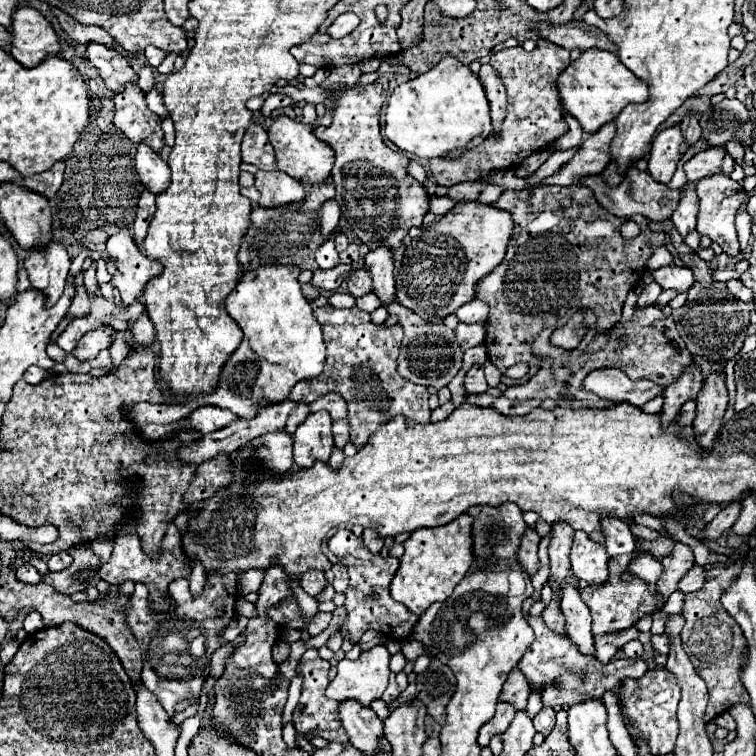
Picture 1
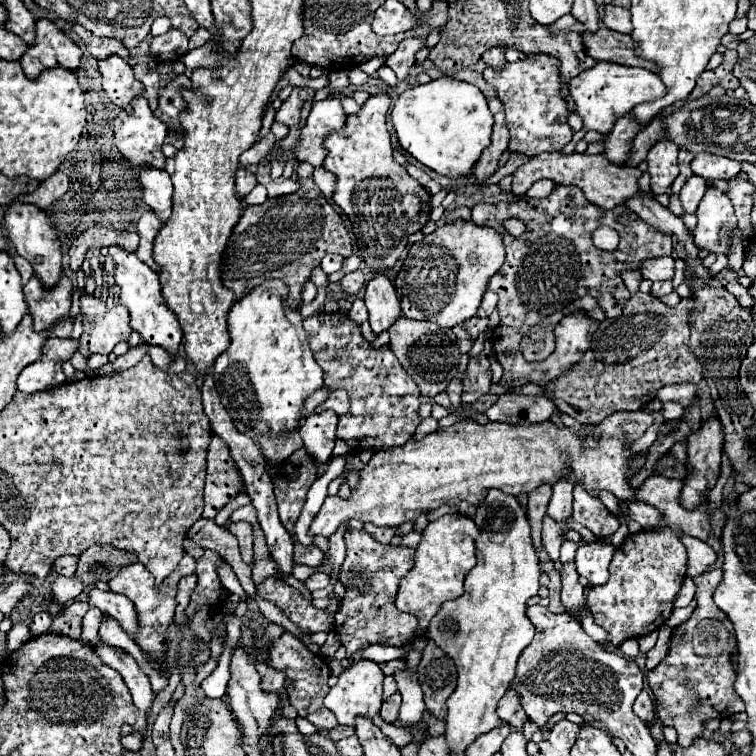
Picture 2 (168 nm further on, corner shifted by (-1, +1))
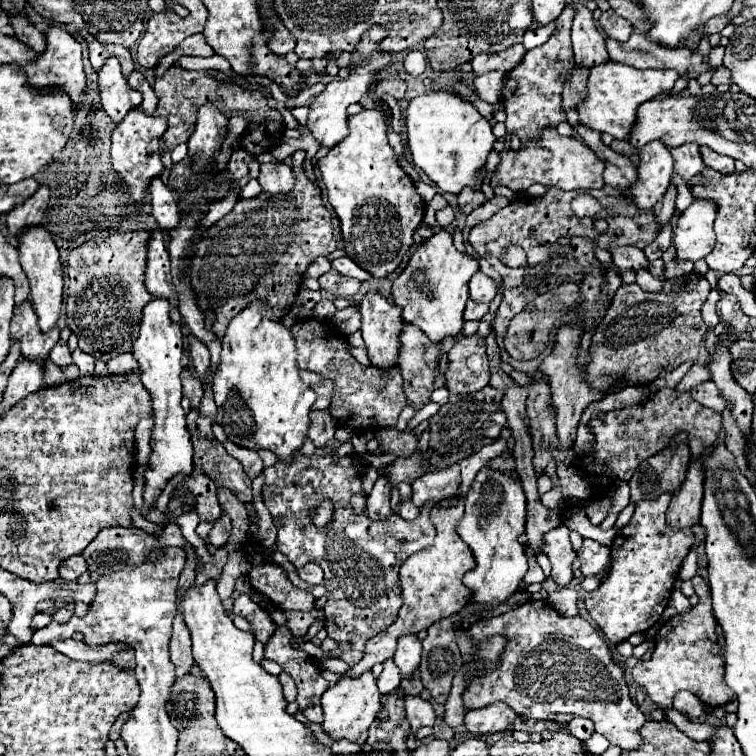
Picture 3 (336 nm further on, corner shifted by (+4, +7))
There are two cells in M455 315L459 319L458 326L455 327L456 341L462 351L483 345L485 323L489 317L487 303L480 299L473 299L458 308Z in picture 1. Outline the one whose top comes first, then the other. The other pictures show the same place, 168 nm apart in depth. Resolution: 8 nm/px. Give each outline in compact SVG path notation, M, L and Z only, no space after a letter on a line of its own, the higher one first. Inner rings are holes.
M473 299L458 308L455 315L458 316L459 322L466 325L485 324L489 317L489 308L484 301Z
M458 322L458 326L455 327L456 341L462 351L483 345L485 333L485 324L466 325L466 323Z

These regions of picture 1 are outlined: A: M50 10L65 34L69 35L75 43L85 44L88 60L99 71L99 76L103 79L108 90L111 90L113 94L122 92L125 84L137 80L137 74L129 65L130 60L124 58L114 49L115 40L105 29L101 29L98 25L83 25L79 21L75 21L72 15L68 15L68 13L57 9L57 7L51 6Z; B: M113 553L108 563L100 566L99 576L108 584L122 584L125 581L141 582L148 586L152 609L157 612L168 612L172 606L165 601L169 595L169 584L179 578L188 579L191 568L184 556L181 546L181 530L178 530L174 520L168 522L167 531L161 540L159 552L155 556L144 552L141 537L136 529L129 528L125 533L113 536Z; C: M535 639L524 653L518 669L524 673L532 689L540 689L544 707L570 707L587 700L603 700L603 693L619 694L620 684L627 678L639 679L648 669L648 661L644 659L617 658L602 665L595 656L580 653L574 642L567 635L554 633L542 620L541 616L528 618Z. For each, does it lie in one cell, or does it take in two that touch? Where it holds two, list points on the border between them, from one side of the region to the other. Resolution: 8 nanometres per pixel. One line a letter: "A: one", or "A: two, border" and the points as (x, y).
A: two, border (85, 44), (87, 42), (99, 42), (113, 48)
B: one
C: one

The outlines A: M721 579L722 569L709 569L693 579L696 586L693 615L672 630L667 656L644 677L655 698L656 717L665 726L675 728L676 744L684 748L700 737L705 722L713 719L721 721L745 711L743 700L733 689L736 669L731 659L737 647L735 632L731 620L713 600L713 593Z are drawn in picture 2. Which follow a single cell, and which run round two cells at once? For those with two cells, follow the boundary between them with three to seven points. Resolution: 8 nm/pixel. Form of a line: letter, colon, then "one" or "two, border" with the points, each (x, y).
A: one

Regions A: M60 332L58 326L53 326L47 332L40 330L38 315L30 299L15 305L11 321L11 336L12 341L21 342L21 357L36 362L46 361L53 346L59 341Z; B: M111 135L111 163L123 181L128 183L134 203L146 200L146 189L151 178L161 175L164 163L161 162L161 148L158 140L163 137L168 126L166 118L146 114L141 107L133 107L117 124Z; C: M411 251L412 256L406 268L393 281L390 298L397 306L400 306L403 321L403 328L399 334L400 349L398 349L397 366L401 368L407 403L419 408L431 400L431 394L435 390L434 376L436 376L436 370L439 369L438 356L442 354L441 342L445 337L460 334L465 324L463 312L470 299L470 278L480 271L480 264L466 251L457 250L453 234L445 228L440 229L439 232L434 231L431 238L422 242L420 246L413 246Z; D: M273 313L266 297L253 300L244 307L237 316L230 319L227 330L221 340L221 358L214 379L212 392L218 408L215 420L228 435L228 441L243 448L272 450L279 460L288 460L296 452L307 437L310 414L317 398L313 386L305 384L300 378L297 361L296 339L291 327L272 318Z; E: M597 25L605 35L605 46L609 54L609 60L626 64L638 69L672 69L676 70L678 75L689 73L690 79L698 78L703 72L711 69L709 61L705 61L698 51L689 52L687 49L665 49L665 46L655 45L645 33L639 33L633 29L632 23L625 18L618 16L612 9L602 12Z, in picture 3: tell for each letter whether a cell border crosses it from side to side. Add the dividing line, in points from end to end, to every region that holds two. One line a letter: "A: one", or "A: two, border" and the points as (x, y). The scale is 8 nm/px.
A: one
B: one
C: two, border (403, 322), (407, 321), (416, 325), (432, 341), (440, 343)
D: one
E: two, border (634, 30), (623, 41), (616, 40), (613, 37), (605, 37)

